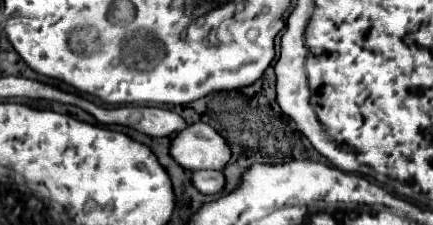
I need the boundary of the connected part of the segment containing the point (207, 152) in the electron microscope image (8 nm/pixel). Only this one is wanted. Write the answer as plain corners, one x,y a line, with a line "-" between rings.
195,122
179,132
171,140
169,154
187,170
223,170
231,158
227,142
205,122

